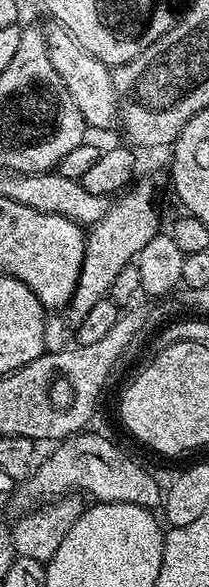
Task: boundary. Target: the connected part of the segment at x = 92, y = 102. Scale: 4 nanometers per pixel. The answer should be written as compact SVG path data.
M51 21L50 27L45 27L46 43L50 49L52 68L64 80L64 88L68 88L68 96L76 100L76 108L80 108L80 116L84 119L87 127L98 130L106 130L110 125L119 121L118 116L118 94L114 91L114 76L111 67L104 65L76 36L68 32L59 22Z

